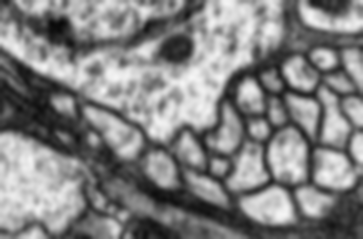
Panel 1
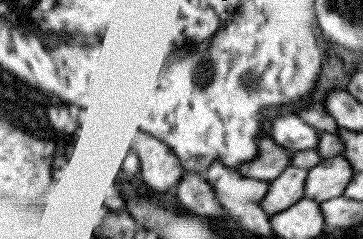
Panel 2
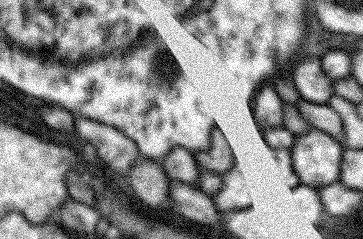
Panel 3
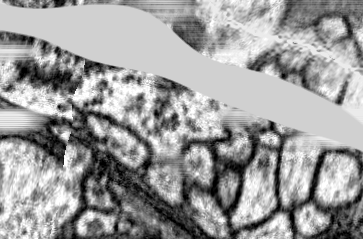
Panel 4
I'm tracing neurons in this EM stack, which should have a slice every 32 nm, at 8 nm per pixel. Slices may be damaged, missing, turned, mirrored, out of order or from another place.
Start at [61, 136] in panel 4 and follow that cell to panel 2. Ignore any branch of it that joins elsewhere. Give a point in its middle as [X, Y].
[60, 117]

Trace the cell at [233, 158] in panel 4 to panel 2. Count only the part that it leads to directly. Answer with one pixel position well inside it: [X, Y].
[268, 168]

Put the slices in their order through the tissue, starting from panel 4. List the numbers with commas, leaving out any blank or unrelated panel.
4, 3, 1, 2

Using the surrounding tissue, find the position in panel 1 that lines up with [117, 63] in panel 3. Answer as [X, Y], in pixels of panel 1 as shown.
[122, 48]

